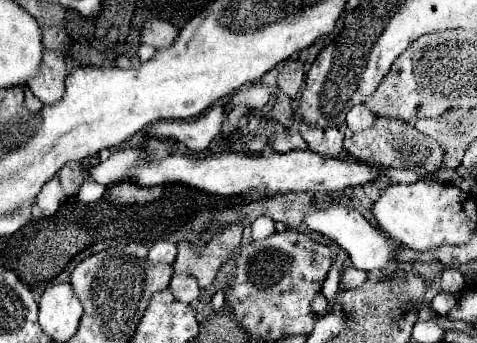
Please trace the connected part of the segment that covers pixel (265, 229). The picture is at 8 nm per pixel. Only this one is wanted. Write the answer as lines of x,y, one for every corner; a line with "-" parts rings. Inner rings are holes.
262,215
252,223
252,239
264,239
272,233
274,233
274,221
270,217

